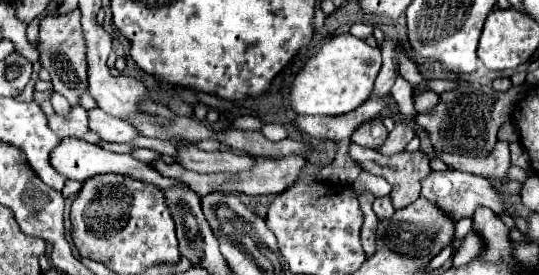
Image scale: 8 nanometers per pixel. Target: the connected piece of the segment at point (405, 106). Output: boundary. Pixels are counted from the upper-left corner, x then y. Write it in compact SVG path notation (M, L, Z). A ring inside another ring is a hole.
M399 75L399 77L397 77L397 81L395 81L395 85L393 85L393 89L391 89L391 95L393 95L393 99L395 99L395 103L397 103L399 111L403 113L403 117L413 119L413 117L417 115L417 111L415 111L415 109L413 109L413 105L411 105L409 93L413 93L411 83L407 83L407 81Z

